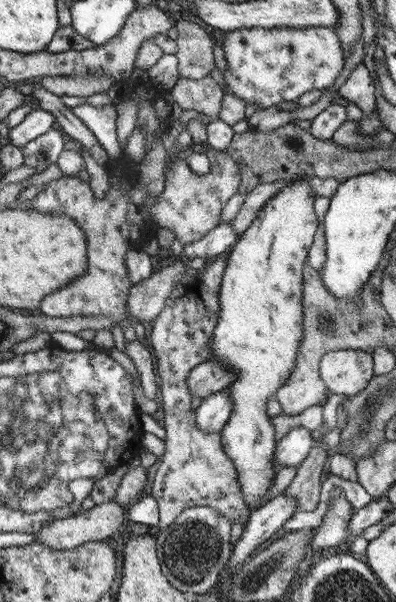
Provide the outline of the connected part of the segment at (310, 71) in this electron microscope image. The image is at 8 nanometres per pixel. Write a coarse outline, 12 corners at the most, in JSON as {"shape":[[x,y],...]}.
{"shape":[[334,29],[224,35],[228,93],[252,109],[326,91]]}

